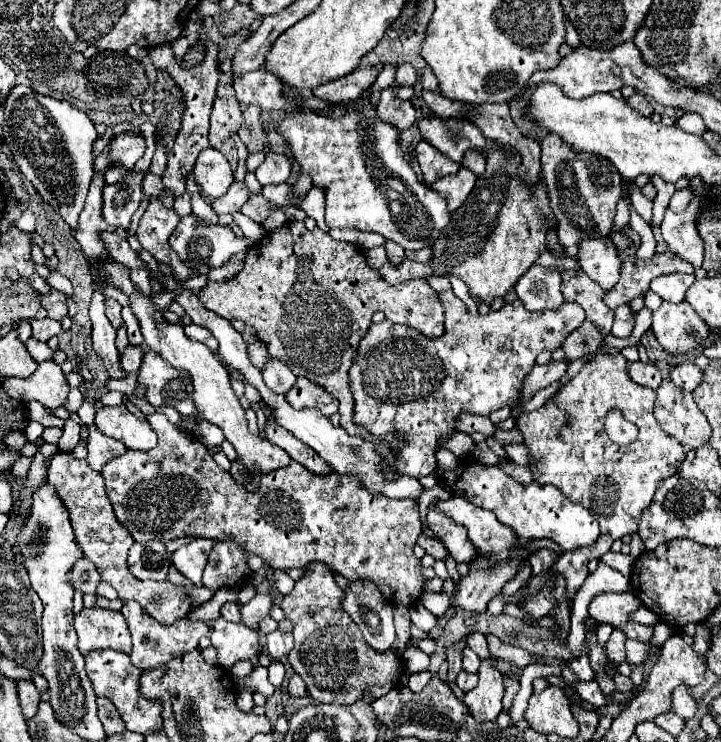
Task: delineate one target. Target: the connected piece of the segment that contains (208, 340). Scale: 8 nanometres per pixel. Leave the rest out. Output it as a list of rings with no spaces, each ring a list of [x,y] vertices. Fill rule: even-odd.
[[[191,323],[191,325],[185,327],[185,335],[187,335],[189,339],[193,339],[193,341],[201,341],[201,343],[205,343],[211,351],[217,349],[217,339],[215,339],[207,329],[197,327],[195,323]]]

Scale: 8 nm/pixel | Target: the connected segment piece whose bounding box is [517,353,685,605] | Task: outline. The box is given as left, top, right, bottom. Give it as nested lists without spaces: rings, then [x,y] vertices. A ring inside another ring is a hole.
[[[621,353],[597,355],[587,361],[557,395],[549,397],[541,409],[517,417],[517,429],[523,433],[525,445],[531,451],[529,469],[533,479],[541,485],[551,483],[559,487],[567,499],[589,509],[601,527],[599,539],[593,545],[561,553],[551,569],[551,579],[553,575],[565,579],[569,605],[573,603],[573,593],[589,575],[587,563],[601,559],[615,539],[637,533],[641,513],[649,507],[657,485],[675,475],[685,461],[683,445],[669,437],[655,421],[655,391],[633,383],[627,375],[627,363]],[[613,407],[621,409],[623,415],[639,427],[639,439],[629,443],[627,449],[615,445],[607,433],[603,433],[605,415]]]

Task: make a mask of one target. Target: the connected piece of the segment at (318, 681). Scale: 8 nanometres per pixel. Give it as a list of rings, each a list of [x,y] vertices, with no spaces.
[[[311,563],[307,567],[307,575],[301,581],[297,581],[293,591],[289,595],[285,595],[281,601],[281,609],[283,609],[285,617],[291,619],[291,623],[293,623],[293,637],[295,637],[295,647],[289,653],[289,663],[295,669],[295,673],[303,677],[303,681],[307,685],[307,693],[321,703],[349,705],[349,703],[361,699],[361,695],[365,693],[367,687],[371,687],[379,699],[381,695],[385,695],[389,689],[393,689],[397,685],[401,671],[403,671],[401,659],[393,651],[385,651],[385,653],[373,651],[363,641],[361,631],[357,629],[355,621],[341,607],[341,601],[343,601],[343,589],[333,581],[329,567],[323,563]]]

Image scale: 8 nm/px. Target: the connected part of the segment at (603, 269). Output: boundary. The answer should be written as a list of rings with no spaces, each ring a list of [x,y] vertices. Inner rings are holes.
[[[611,237],[581,241],[581,245],[579,245],[579,265],[605,291],[613,289],[613,285],[619,281],[621,261],[619,261],[617,247],[611,241]]]

